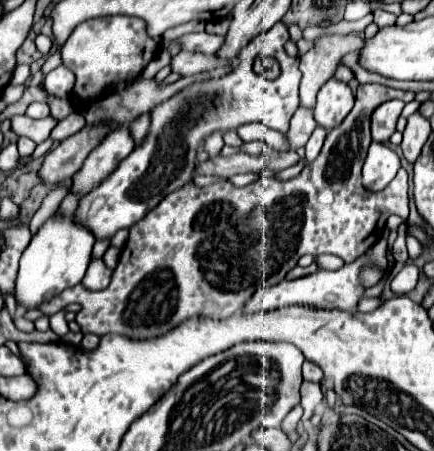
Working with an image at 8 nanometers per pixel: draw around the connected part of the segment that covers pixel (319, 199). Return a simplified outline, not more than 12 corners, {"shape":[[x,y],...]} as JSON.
{"shape":[[361,84],[287,182],[171,192],[131,226],[83,334],[149,340],[225,320],[303,254],[347,264],[409,216],[407,172],[361,184]]}

